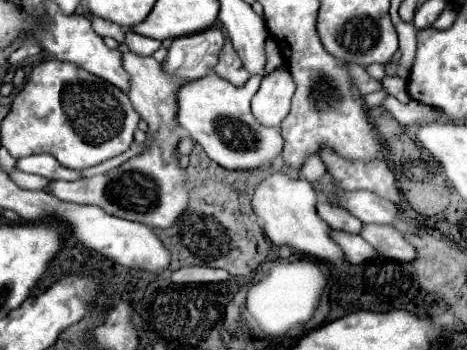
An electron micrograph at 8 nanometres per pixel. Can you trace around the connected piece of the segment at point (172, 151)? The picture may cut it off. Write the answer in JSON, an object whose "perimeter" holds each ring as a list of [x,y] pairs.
{"perimeter":[[[126,53],[124,57],[124,69],[130,73],[130,101],[132,101],[132,107],[134,111],[148,123],[148,147],[138,153],[136,157],[128,159],[124,165],[120,165],[118,169],[112,169],[104,175],[96,175],[96,177],[90,177],[90,179],[78,179],[78,181],[52,181],[50,183],[50,191],[60,197],[60,199],[66,199],[66,201],[72,201],[72,203],[80,203],[80,205],[96,205],[100,209],[104,209],[106,213],[114,215],[114,217],[122,217],[122,219],[128,219],[128,221],[138,221],[138,223],[144,223],[152,229],[168,229],[172,227],[178,217],[186,211],[188,207],[188,173],[186,169],[182,169],[180,161],[178,161],[178,143],[180,143],[180,135],[178,135],[178,121],[176,119],[176,111],[178,111],[178,91],[184,83],[184,79],[172,79],[172,75],[164,71],[162,63],[158,63],[154,57],[140,57],[140,55],[132,55],[132,53]]]}

